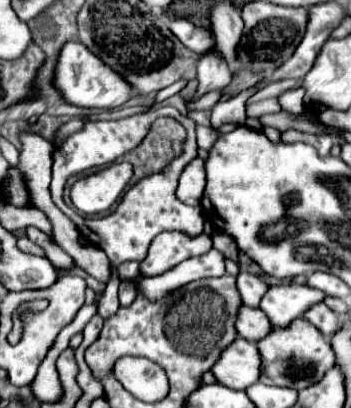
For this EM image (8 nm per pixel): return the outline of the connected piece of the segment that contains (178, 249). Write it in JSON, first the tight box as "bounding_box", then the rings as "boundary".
{"bounding_box":[140,231,212,277],"boundary":[[[164,231],[152,241],[148,257],[140,265],[140,273],[146,277],[162,275],[164,271],[176,267],[184,259],[210,251],[210,247],[212,239],[206,233],[192,237],[182,231]]]}

